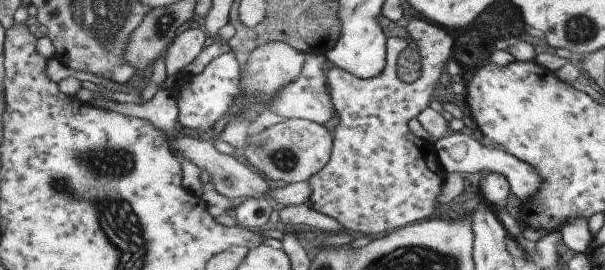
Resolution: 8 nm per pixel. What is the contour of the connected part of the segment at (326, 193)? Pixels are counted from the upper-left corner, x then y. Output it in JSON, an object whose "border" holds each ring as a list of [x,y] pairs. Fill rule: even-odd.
{"border":[[[409,16],[404,19],[404,25],[423,58],[423,71],[415,82],[405,82],[398,73],[401,53],[412,46],[411,41],[404,37],[388,39],[386,69],[374,79],[360,79],[356,74],[348,73],[348,70],[336,65],[327,71],[331,99],[340,122],[333,130],[335,143],[328,165],[310,179],[310,204],[314,210],[336,219],[345,231],[355,236],[384,236],[418,221],[428,220],[438,211],[438,197],[444,191],[445,171],[443,165],[440,165],[435,144],[418,137],[412,131],[410,122],[426,111],[432,102],[438,79],[452,55],[452,37],[448,35],[451,31],[438,24],[428,23],[427,20]]]}

